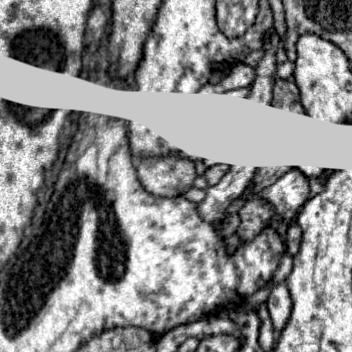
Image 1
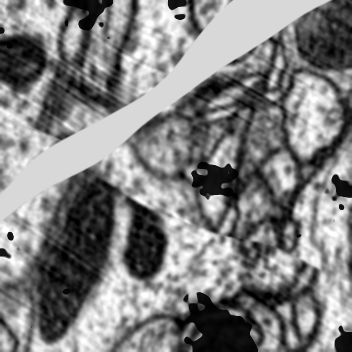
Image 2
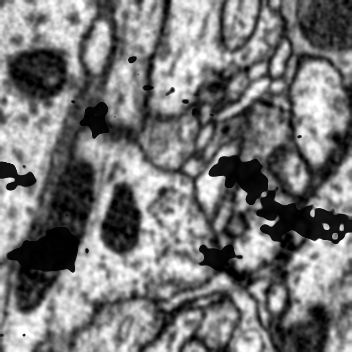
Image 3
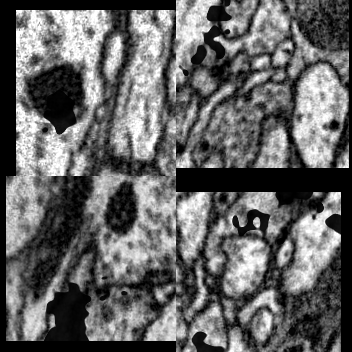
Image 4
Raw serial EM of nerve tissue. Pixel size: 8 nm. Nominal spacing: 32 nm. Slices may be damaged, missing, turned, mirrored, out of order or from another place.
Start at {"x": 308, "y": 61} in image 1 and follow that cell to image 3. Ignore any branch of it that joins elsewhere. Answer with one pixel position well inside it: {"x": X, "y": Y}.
{"x": 321, "y": 108}

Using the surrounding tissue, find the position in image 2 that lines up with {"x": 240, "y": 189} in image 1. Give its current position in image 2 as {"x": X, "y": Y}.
{"x": 236, "y": 162}

